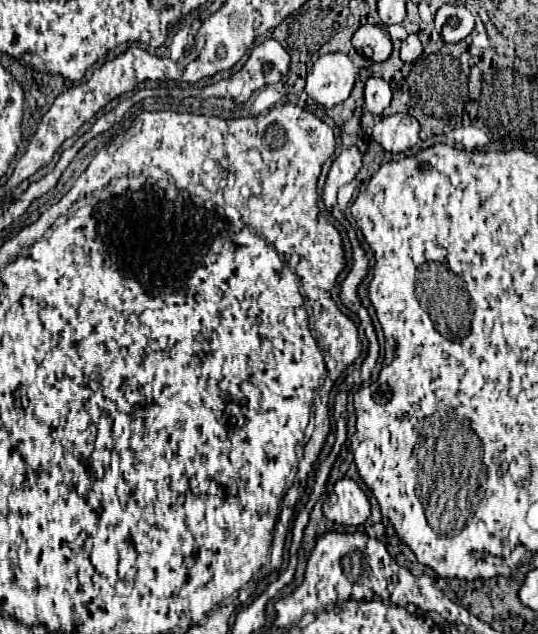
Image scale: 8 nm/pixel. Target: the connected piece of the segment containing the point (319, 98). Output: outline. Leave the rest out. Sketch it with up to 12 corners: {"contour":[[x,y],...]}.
{"contour":[[346,54],[320,56],[306,80],[306,94],[332,108],[356,82]]}

